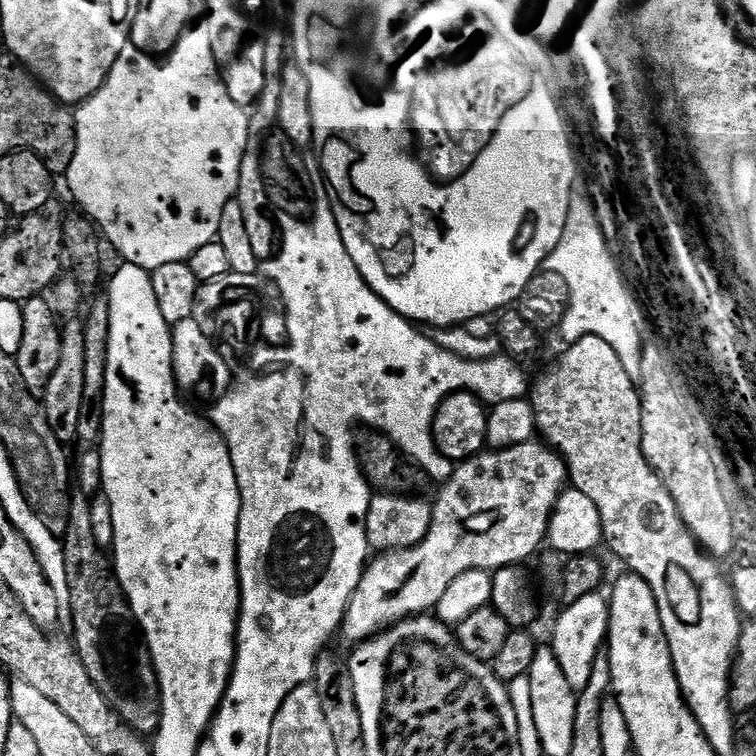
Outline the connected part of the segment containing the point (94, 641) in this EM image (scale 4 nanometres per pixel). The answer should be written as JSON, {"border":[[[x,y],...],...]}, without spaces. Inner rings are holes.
{"border":[[[76,494],[71,497],[70,512],[68,514],[68,529],[64,531],[62,543],[64,546],[64,558],[66,562],[66,582],[68,583],[68,589],[70,590],[70,606],[72,607],[72,622],[70,628],[71,631],[76,631],[76,640],[74,639],[76,655],[79,656],[82,666],[86,670],[86,674],[90,674],[90,682],[94,682],[94,686],[100,691],[102,698],[115,710],[122,723],[128,725],[128,727],[137,734],[145,734],[144,732],[148,732],[148,734],[155,733],[156,729],[160,726],[160,690],[159,685],[156,682],[156,673],[150,663],[148,649],[142,643],[142,636],[138,631],[138,625],[132,618],[132,609],[128,606],[128,599],[124,597],[124,591],[120,589],[120,584],[116,581],[113,565],[110,563],[109,557],[105,554],[105,551],[100,549],[94,542],[94,534],[92,533],[92,527],[90,526],[89,497],[83,494]]]}

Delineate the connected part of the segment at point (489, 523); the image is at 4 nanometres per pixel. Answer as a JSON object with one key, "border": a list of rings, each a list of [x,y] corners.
{"border":[[[536,443],[485,450],[468,460],[459,461],[453,467],[451,478],[443,481],[441,488],[444,489],[437,494],[432,504],[432,525],[426,538],[422,538],[422,542],[413,548],[379,553],[365,567],[358,590],[354,590],[344,622],[338,629],[348,646],[362,644],[385,628],[400,624],[411,616],[431,613],[458,574],[466,574],[470,570],[492,572],[498,568],[520,566],[525,563],[523,560],[541,551],[552,511],[556,509],[558,498],[569,479],[568,468],[560,453],[555,448],[549,448],[547,443]]]}

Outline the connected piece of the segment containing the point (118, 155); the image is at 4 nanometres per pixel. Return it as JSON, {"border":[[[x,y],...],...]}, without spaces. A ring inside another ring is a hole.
{"border":[[[207,23],[189,27],[177,42],[176,47],[163,58],[153,58],[149,53],[140,52],[131,46],[118,54],[118,62],[110,70],[106,82],[89,100],[83,101],[75,109],[76,149],[66,173],[68,188],[74,199],[80,203],[79,211],[87,216],[100,229],[103,239],[112,243],[112,248],[121,257],[123,263],[133,264],[148,272],[158,270],[158,266],[166,266],[166,262],[186,262],[194,254],[194,250],[202,250],[202,246],[213,243],[218,234],[218,222],[222,222],[222,210],[234,199],[238,190],[238,178],[242,170],[244,151],[248,149],[249,113],[236,105],[234,98],[224,85],[222,69],[216,63],[214,50],[210,46],[210,34]]]}

